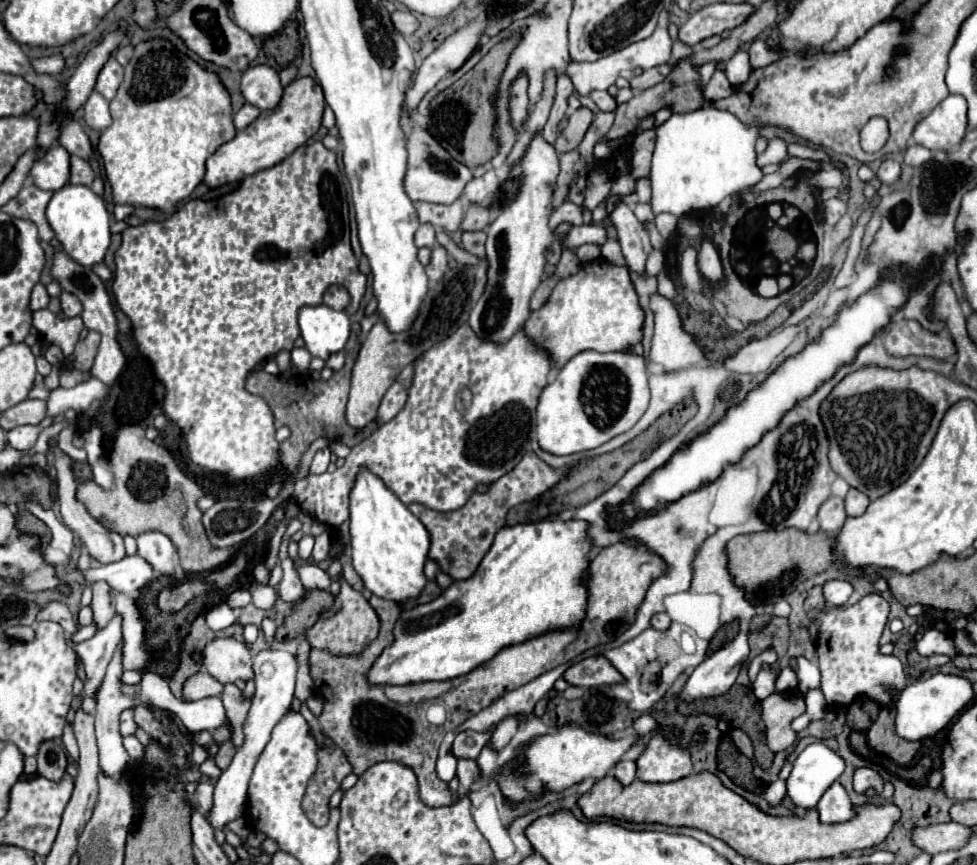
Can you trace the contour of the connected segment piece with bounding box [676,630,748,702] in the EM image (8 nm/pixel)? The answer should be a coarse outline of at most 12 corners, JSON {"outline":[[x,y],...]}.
{"outline":[[748,630],[688,676],[678,702],[714,698],[748,658]]}

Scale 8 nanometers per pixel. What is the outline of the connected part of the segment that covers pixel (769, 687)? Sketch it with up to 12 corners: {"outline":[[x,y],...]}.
{"outline":[[774,668],[760,670],[752,684],[758,700],[768,698],[774,692]]}

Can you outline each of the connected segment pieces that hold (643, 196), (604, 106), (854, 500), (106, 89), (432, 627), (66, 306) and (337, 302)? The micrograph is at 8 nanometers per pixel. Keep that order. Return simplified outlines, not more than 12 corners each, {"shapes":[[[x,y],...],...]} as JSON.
{"shapes":[[[640,178],[636,192],[624,196],[628,206],[650,200],[650,180]],[[592,90],[588,96],[604,112],[616,108],[614,100],[604,90]],[[860,490],[846,494],[846,514],[860,516],[870,500]],[[110,56],[96,78],[94,90],[106,100],[122,84],[122,66]],[[582,520],[502,528],[402,610],[372,686],[452,680],[584,620]],[[62,292],[62,312],[68,318],[82,312],[74,294]],[[330,286],[324,304],[346,310],[350,294],[342,286]]]}

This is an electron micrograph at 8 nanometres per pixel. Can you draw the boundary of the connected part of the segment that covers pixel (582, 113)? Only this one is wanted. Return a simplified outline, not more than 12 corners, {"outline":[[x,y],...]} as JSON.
{"outline":[[588,108],[568,118],[560,134],[564,150],[574,150],[582,142],[594,114]]}

